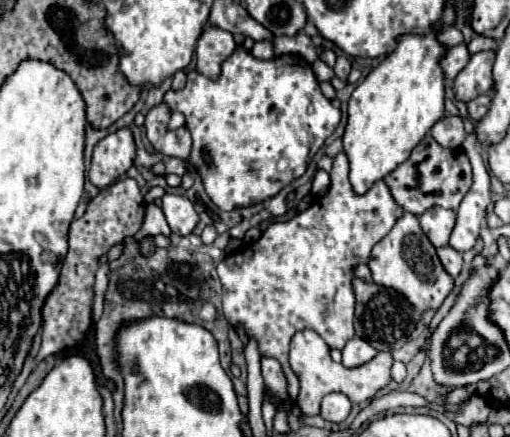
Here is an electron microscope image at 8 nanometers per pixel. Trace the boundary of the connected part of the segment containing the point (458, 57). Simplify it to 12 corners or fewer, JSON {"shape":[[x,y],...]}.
{"shape":[[465,43],[451,47],[441,67],[445,79],[455,75],[469,63],[471,53]]}

